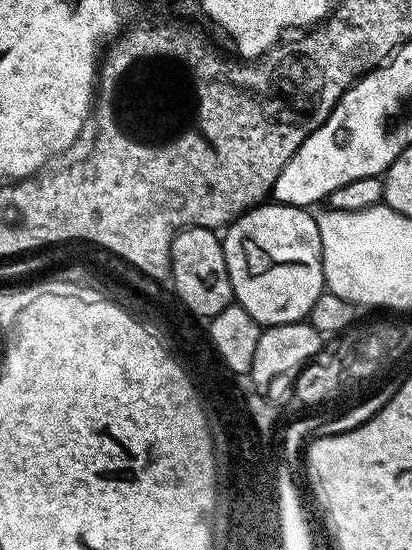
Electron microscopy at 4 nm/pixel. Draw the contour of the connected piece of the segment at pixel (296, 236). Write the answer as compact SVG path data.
M261 203L237 217L223 234L226 271L230 275L235 304L243 307L262 327L305 320L310 307L314 307L314 299L325 292L322 239L316 217L310 214L308 209L293 205Z

